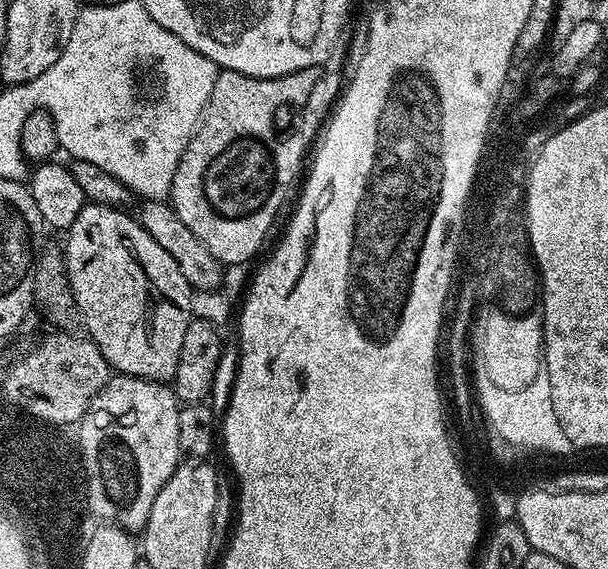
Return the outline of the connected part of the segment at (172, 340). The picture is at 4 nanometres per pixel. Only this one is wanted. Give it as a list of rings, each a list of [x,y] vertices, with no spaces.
[[[105,201],[86,202],[85,207],[79,209],[79,217],[75,217],[75,221],[70,225],[69,230],[64,232],[63,239],[65,239],[65,251],[63,250],[65,272],[71,285],[76,314],[78,316],[80,314],[85,315],[85,323],[89,326],[88,338],[93,341],[96,349],[99,349],[99,352],[102,353],[110,372],[114,375],[126,375],[127,377],[142,379],[148,383],[154,383],[156,387],[172,388],[175,377],[178,376],[179,353],[182,348],[183,337],[187,332],[193,314],[191,288],[182,270],[179,269],[178,262],[167,253],[166,249],[157,244],[146,231],[142,230],[132,218],[129,220],[123,212],[108,207]]]

